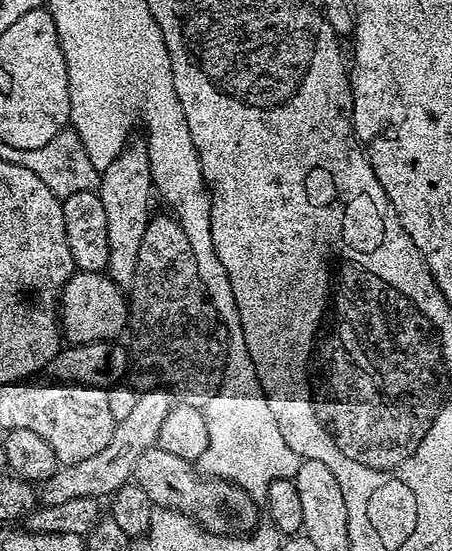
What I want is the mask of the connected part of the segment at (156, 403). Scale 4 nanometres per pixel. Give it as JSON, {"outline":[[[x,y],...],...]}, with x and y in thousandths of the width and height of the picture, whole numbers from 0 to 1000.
{"outline":[[[367,706],[308,710],[296,744],[288,746],[279,760],[254,770],[250,793],[241,793],[241,808],[232,808],[223,822],[212,822],[190,837],[133,846],[131,853],[117,858],[117,866],[84,878],[84,911],[93,917],[137,917],[144,909],[162,909],[168,902],[226,907],[230,902],[252,898],[268,880],[292,875],[312,822],[350,806],[356,771],[365,766],[365,757],[374,757],[381,737],[381,711]]]}

